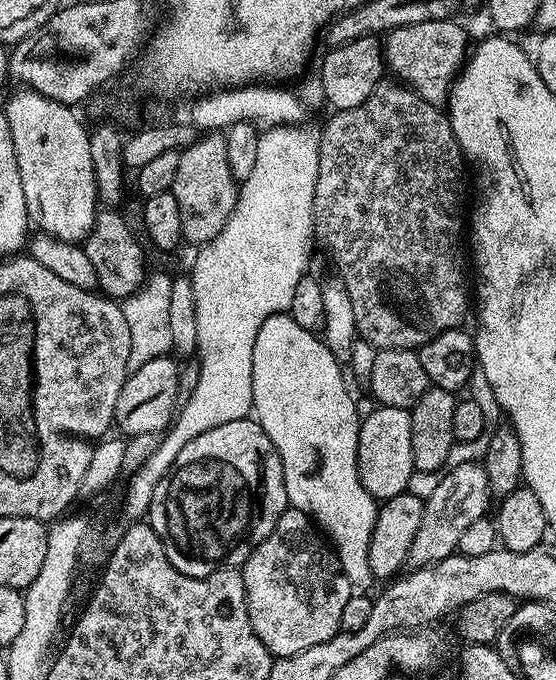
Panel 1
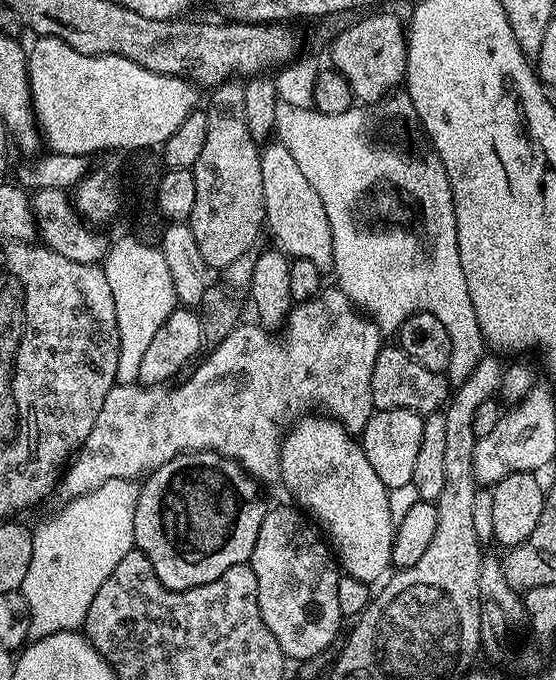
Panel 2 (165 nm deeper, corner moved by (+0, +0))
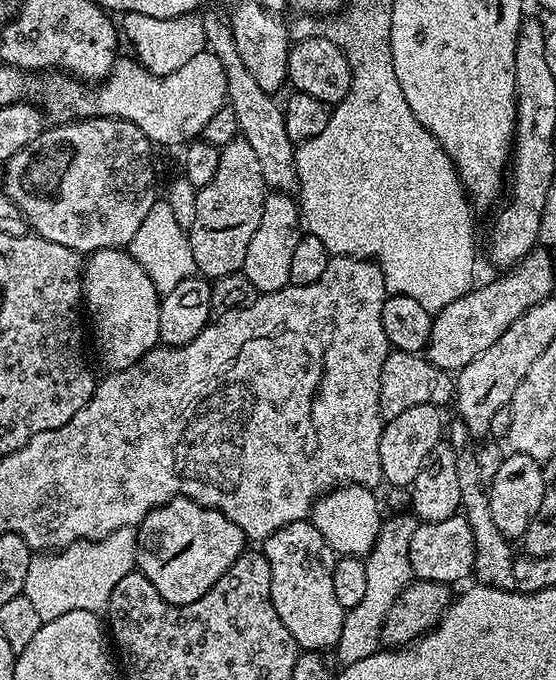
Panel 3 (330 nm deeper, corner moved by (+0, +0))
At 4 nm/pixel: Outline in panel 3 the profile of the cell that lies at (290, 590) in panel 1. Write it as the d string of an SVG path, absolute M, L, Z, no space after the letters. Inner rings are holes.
M299 520L262 542L266 562L270 562L270 598L282 626L290 630L297 649L324 652L335 649L341 637L344 613L334 595L334 566L338 556L308 520Z

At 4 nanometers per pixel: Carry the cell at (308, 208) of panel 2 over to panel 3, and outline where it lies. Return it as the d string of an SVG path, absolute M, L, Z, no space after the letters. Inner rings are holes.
M212 12L201 15L206 35L205 51L216 57L226 73L227 103L237 115L241 139L250 143L257 155L258 166L267 189L274 192L290 192L297 187L295 145L286 134L283 109L275 104L271 93L263 91L258 82L249 75L238 52L237 40L231 25Z

